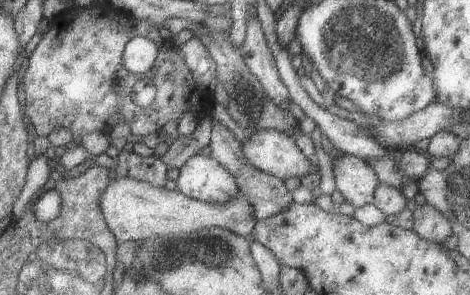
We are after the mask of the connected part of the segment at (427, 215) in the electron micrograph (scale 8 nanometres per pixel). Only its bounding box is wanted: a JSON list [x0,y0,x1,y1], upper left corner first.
[413,203,453,244]

